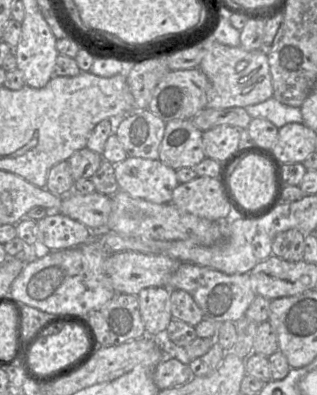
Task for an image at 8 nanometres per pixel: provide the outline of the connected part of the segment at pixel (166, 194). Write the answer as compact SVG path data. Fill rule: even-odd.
M127 157L115 165L115 178L119 191L123 191L134 198L141 198L156 204L172 204L175 188L179 185L176 170L158 160L138 157Z

